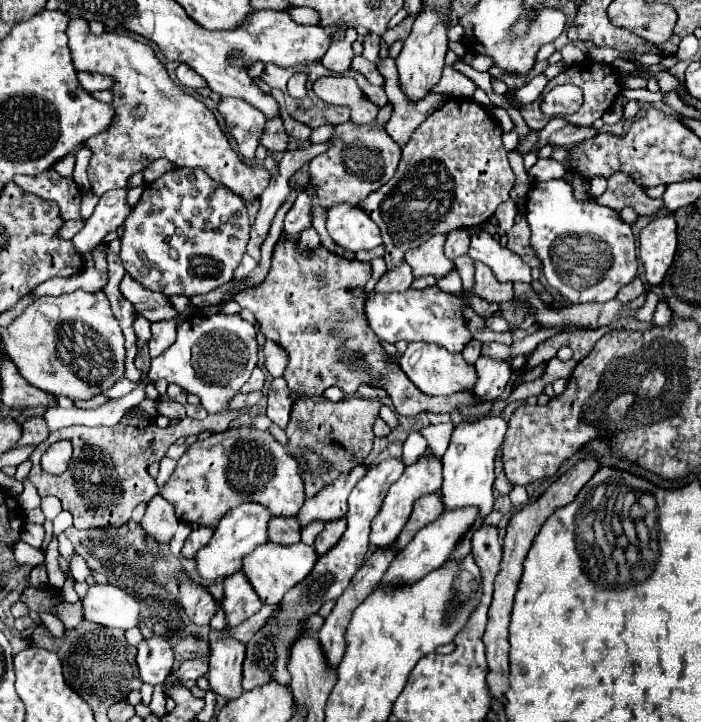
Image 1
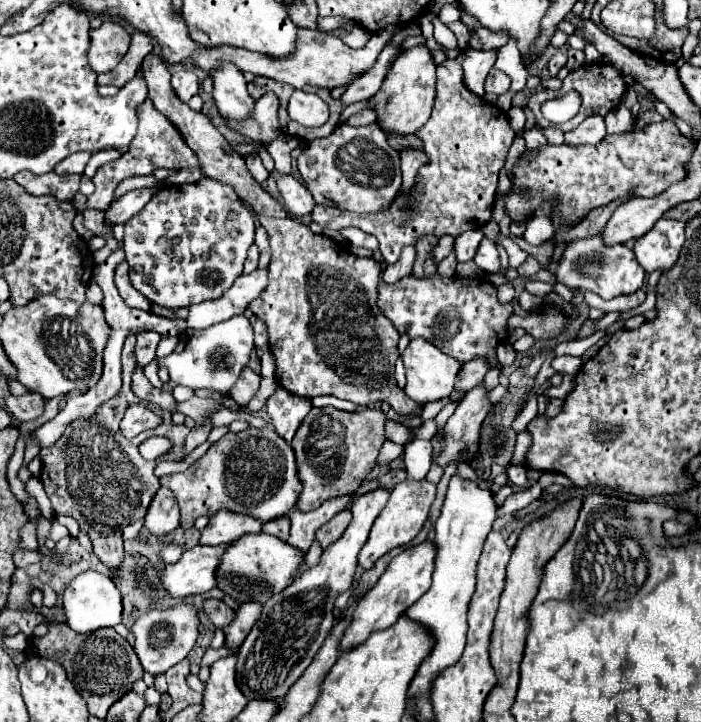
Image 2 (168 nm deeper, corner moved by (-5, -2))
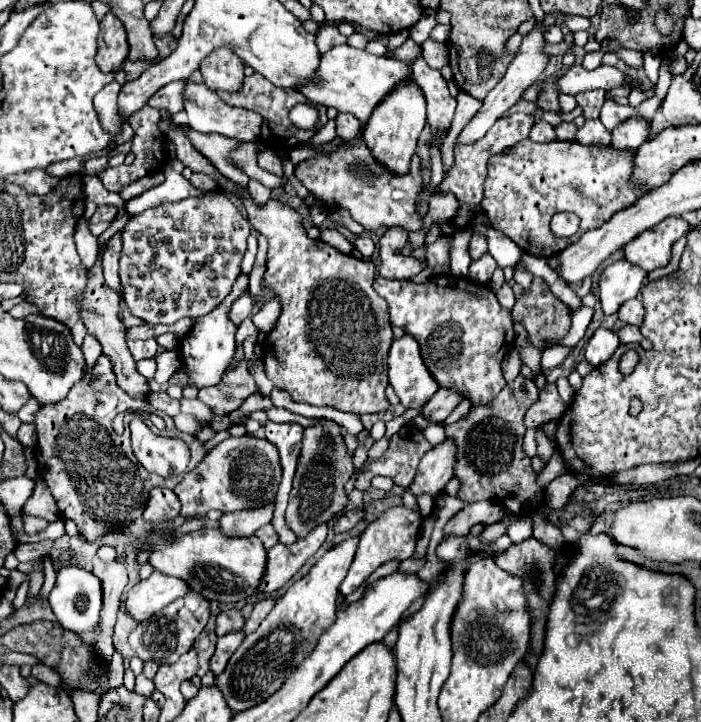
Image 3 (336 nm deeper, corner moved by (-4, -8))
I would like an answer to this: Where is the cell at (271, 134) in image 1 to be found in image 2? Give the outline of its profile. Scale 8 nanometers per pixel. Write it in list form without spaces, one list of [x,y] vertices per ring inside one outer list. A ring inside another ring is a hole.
[[[270,92],[256,102],[250,118],[244,118],[244,122],[230,122],[230,118],[224,118],[224,122],[228,128],[254,142],[270,144],[280,134],[278,98],[274,92]]]

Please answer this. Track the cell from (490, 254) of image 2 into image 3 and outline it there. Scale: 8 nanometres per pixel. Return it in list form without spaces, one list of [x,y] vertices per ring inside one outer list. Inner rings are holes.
[[[487,252],[487,254],[483,254],[477,262],[471,262],[469,276],[471,276],[471,280],[475,280],[475,282],[479,282],[479,284],[487,284],[487,282],[491,280],[491,274],[493,274],[495,268],[497,268],[497,262],[495,262],[495,258]]]

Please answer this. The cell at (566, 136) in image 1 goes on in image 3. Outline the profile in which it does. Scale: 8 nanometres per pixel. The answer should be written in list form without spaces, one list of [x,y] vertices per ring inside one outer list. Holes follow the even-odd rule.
[[[585,120],[577,130],[575,140],[583,146],[607,146],[611,144],[611,132],[601,124],[601,120]]]

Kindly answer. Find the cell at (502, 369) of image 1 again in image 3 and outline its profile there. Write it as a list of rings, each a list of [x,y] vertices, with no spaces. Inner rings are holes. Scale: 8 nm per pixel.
[[[445,438],[441,444],[433,446],[419,464],[419,472],[415,480],[411,482],[411,492],[423,494],[429,492],[431,496],[437,496],[445,484],[455,476],[457,466],[457,446],[451,438]]]

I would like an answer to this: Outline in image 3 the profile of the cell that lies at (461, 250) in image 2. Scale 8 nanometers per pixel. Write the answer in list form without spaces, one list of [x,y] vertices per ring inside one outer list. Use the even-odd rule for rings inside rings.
[[[473,234],[471,242],[469,242],[469,256],[473,260],[479,260],[485,252],[487,252],[487,240],[483,236],[479,236],[479,234]]]

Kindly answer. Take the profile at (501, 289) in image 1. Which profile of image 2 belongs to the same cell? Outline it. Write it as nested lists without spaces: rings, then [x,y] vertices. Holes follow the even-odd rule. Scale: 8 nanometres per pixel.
[[[438,272],[426,278],[418,278],[408,274],[406,278],[398,280],[396,284],[378,284],[378,308],[392,320],[400,334],[408,334],[410,338],[424,338],[444,354],[456,358],[460,364],[466,364],[474,358],[484,358],[492,368],[502,370],[496,358],[496,346],[502,344],[508,336],[508,318],[512,316],[512,304],[500,304],[496,298],[496,286],[484,278],[460,278],[460,276],[440,276]]]

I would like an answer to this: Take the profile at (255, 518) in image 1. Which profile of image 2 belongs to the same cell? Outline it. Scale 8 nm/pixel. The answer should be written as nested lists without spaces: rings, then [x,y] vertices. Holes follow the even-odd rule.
[[[194,546],[176,564],[160,570],[160,584],[172,598],[204,594],[216,586],[216,568],[226,546]]]

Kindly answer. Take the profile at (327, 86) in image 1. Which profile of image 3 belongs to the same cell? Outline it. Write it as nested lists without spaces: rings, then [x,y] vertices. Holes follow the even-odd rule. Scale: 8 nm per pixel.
[[[337,114],[337,136],[345,140],[353,140],[361,134],[361,122],[349,114]]]

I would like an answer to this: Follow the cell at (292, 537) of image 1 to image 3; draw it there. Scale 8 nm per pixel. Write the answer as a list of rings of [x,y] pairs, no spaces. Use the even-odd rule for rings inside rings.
[[[267,524],[267,526],[259,528],[255,534],[257,534],[257,538],[265,544],[265,548],[267,548],[267,550],[269,550],[269,548],[273,548],[273,544],[277,544],[277,542],[279,542],[279,536],[277,536],[277,532],[273,530],[273,526],[271,526],[271,524]]]

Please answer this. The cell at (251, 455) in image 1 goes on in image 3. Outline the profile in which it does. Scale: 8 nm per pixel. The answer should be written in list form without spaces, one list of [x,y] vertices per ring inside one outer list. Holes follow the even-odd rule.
[[[249,434],[239,438],[229,436],[211,452],[207,452],[199,466],[187,472],[185,478],[173,488],[173,492],[181,502],[183,518],[203,518],[209,510],[251,510],[275,502],[281,474],[283,470],[277,446],[267,438],[255,438]]]

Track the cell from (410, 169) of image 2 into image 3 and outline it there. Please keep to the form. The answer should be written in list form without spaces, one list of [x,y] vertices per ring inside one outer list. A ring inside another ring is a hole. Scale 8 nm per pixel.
[[[391,226],[381,236],[381,240],[379,240],[379,246],[381,246],[379,276],[407,280],[407,278],[413,278],[415,274],[419,274],[425,268],[425,264],[415,260],[413,256],[401,254],[401,250],[407,244],[407,238],[409,238],[409,232],[401,226]]]

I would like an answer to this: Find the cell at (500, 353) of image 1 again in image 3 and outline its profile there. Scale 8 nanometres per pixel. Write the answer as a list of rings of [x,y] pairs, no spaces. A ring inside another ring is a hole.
[[[439,388],[437,394],[433,396],[433,400],[429,400],[429,404],[423,408],[423,416],[427,416],[433,422],[443,422],[457,408],[457,404],[461,400],[463,400],[463,396],[459,390]]]

